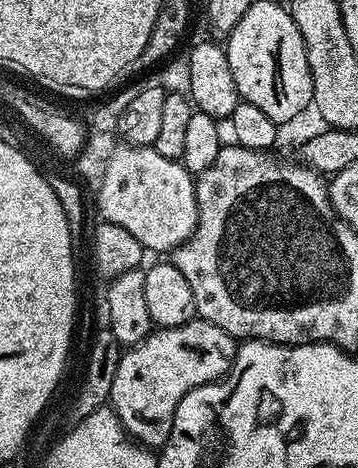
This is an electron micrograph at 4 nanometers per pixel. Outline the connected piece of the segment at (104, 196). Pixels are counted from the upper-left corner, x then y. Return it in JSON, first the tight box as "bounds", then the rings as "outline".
{"bounds":[97,146,199,252],"outline":[[[116,146],[108,157],[97,192],[99,211],[103,214],[100,216],[133,233],[148,252],[174,252],[195,232],[199,220],[195,179],[180,160],[161,157],[154,146]]]}

